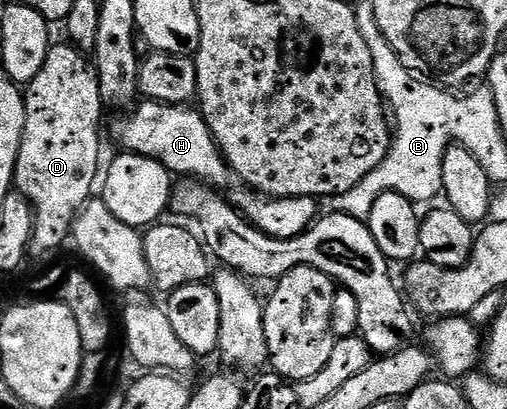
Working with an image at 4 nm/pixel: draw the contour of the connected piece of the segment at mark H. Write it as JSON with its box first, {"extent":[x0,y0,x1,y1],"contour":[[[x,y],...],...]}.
{"extent":[118,102,232,190],"contour":[[[142,102],[142,105],[135,110],[131,116],[126,116],[122,120],[122,125],[118,128],[118,140],[123,144],[122,148],[127,153],[147,156],[149,159],[158,160],[159,163],[178,178],[193,178],[215,189],[223,190],[232,181],[230,167],[226,165],[226,160],[222,157],[222,152],[218,148],[218,143],[212,138],[208,126],[204,122],[201,111],[193,107],[180,104],[160,104],[157,102]]]}

